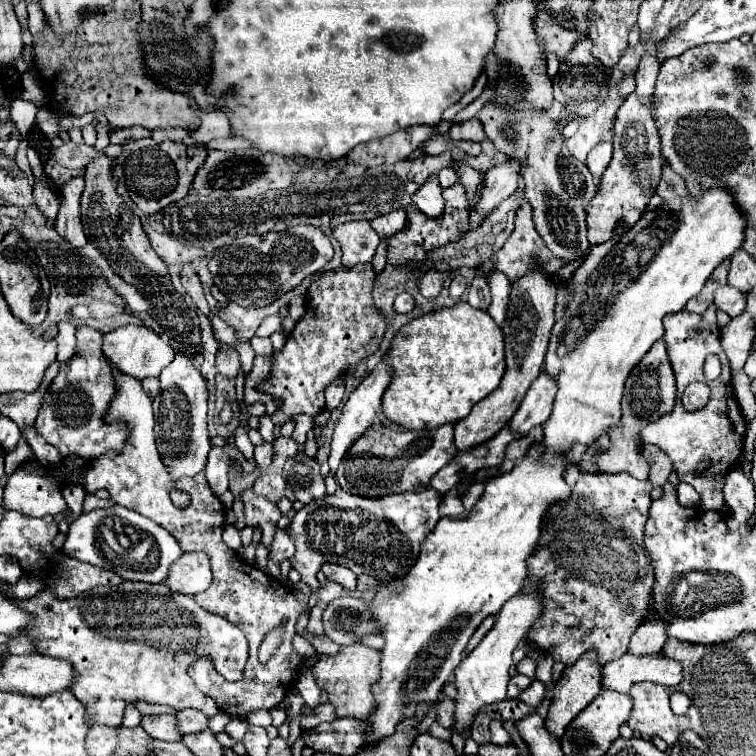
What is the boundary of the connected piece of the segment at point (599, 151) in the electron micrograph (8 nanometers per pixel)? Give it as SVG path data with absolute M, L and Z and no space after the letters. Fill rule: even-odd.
M601 142L597 144L589 156L587 156L587 168L589 172L595 176L595 178L601 178L601 174L605 172L605 168L609 166L611 162L611 152L613 152L613 146L611 142Z

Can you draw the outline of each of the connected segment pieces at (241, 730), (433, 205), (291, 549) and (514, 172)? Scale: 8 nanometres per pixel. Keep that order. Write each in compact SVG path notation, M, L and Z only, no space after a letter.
M231 718L231 722L229 722L229 726L225 728L225 732L229 734L229 736L233 736L235 740L241 740L243 736L245 736L245 732L247 732L247 728L249 728L249 724L247 724L247 720L245 718Z
M431 176L415 194L413 204L427 216L427 218L439 218L445 210L445 202L441 196L441 186L437 176Z
M277 530L275 538L273 538L273 544L271 544L271 554L269 554L269 566L267 566L267 572L273 574L273 570L277 572L279 570L279 562L285 560L285 558L291 558L295 554L295 546L293 546L293 540L283 534L283 530Z
M507 162L487 170L479 190L479 198L469 210L469 224L471 226L483 224L487 216L515 192L517 186L519 186L519 168L515 162Z

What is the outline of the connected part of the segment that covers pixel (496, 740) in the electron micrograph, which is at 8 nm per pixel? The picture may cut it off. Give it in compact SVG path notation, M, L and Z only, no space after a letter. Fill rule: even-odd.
M491 720L491 742L493 744L507 744L511 738L509 738L509 732L505 730L503 722L501 720Z

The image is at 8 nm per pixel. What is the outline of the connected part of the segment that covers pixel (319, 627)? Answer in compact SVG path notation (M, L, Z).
M319 601L315 607L313 608L313 614L309 614L309 624L307 624L307 632L311 632L311 634L319 634L319 636L323 636L325 634L325 630L323 630L323 620L322 614L327 608L328 603L323 601Z

